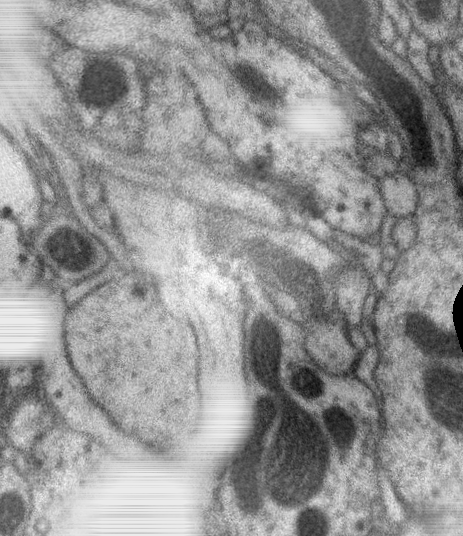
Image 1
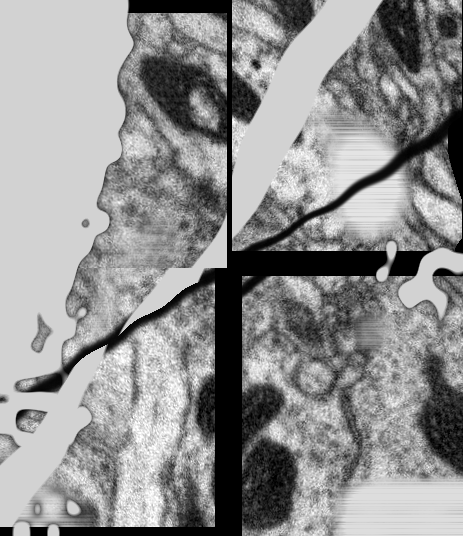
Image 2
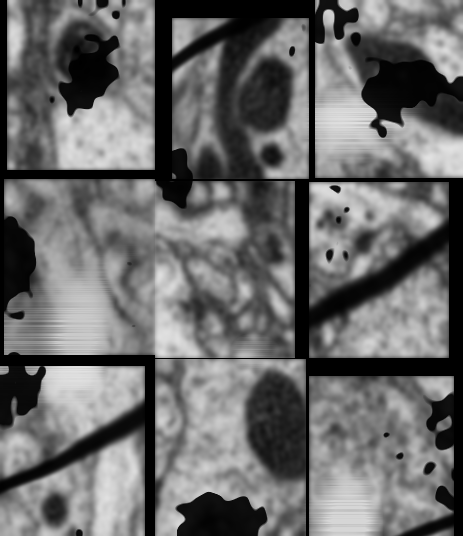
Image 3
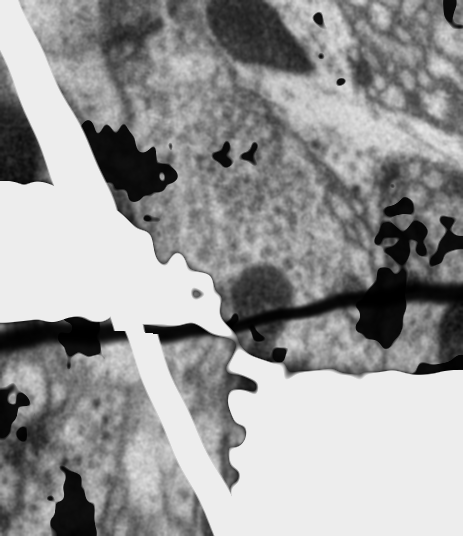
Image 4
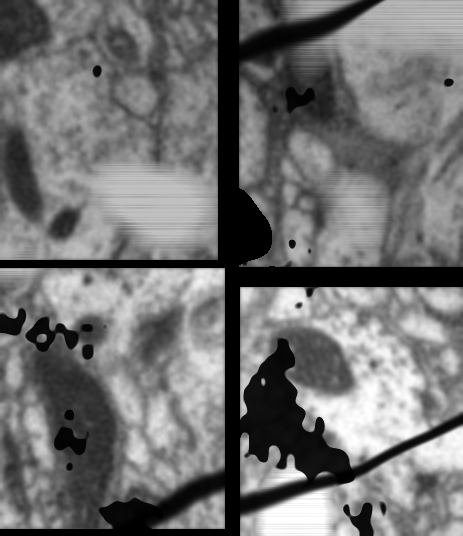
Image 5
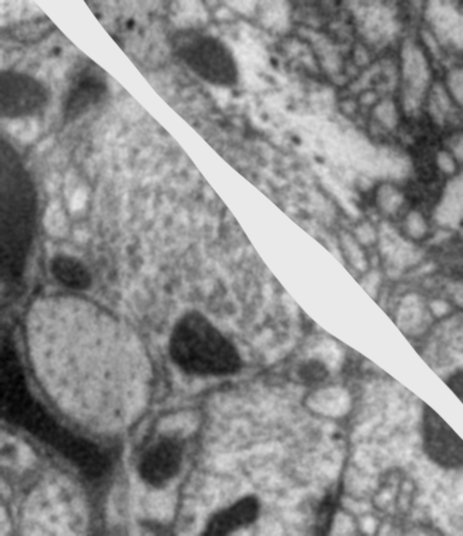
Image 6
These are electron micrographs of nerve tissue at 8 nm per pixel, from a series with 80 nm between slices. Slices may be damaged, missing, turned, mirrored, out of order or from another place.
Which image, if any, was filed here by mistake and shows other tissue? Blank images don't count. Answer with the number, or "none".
none

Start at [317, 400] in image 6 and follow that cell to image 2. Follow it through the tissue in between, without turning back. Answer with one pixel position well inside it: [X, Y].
[316, 376]

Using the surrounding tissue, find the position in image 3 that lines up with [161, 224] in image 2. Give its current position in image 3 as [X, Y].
[343, 390]

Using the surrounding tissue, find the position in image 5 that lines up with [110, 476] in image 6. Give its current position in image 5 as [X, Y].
[409, 191]

